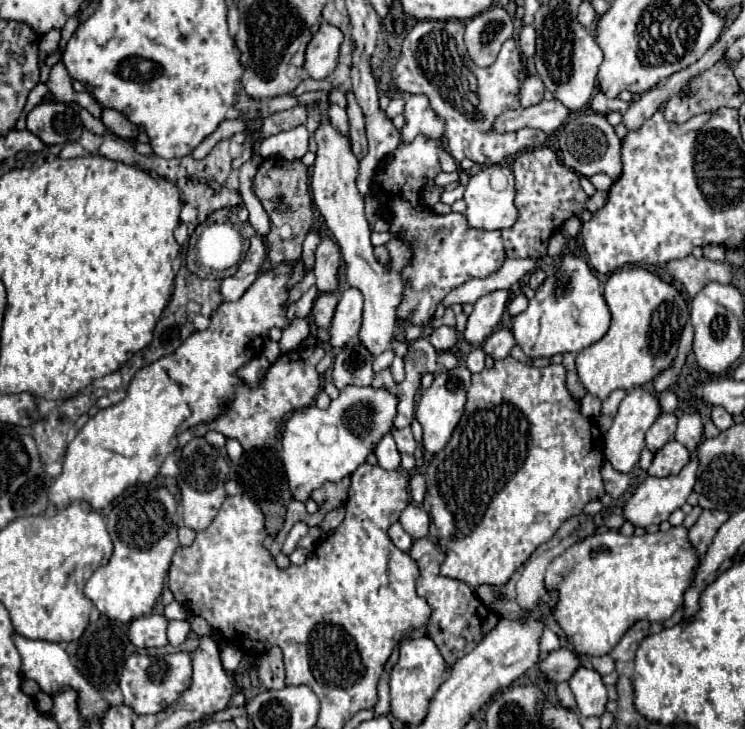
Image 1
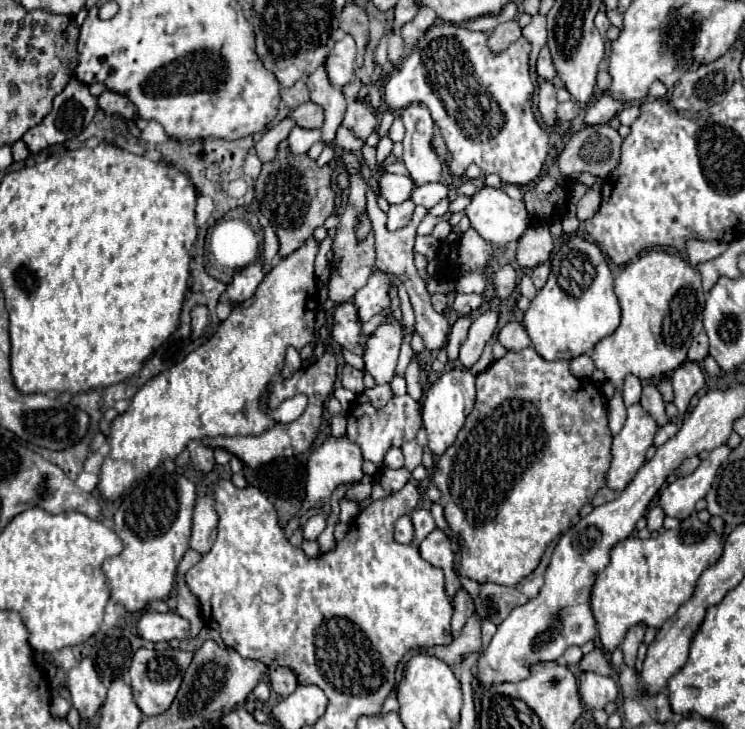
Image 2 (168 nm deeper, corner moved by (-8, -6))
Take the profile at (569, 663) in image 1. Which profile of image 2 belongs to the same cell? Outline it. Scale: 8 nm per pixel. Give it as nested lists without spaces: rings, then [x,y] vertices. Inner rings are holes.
[[[594,649],[592,653],[584,655],[580,659],[578,667],[580,667],[580,671],[594,671],[598,675],[614,675],[616,673],[616,669],[608,663],[606,653],[602,649]]]

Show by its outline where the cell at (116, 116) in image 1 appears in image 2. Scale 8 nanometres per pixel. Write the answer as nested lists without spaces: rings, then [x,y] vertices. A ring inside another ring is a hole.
[[[104,91],[98,97],[98,107],[106,115],[120,115],[128,121],[134,121],[134,117],[136,117],[136,107],[132,105],[132,101],[124,95],[118,95],[118,93],[112,93],[112,91]]]

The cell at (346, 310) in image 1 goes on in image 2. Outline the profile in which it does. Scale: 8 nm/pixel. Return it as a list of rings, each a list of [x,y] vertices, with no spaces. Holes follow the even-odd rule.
[[[374,271],[368,283],[354,295],[354,305],[358,311],[360,323],[366,323],[376,313],[380,313],[384,305],[388,305],[388,285],[390,283],[392,279],[386,273]]]

